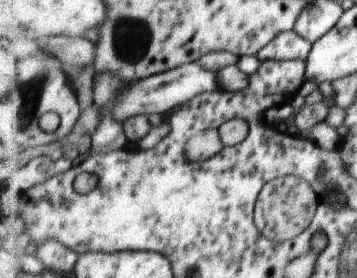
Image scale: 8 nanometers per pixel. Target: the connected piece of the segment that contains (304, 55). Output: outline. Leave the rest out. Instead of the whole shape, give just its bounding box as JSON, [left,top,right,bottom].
[256,31,313,61]

